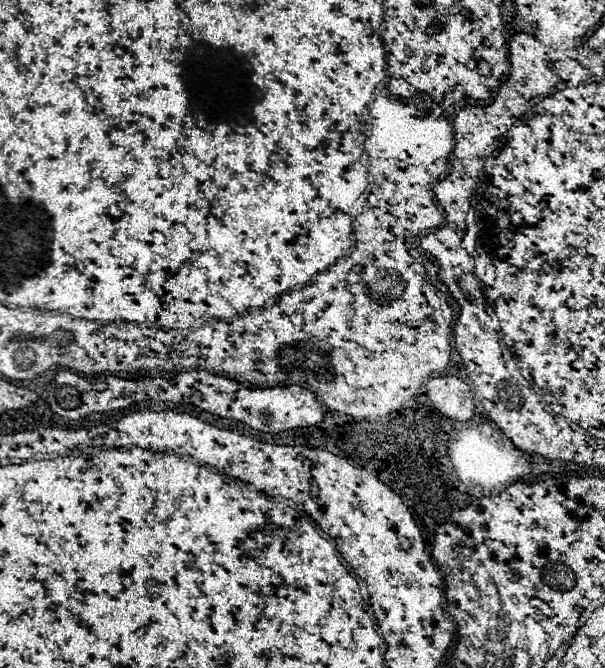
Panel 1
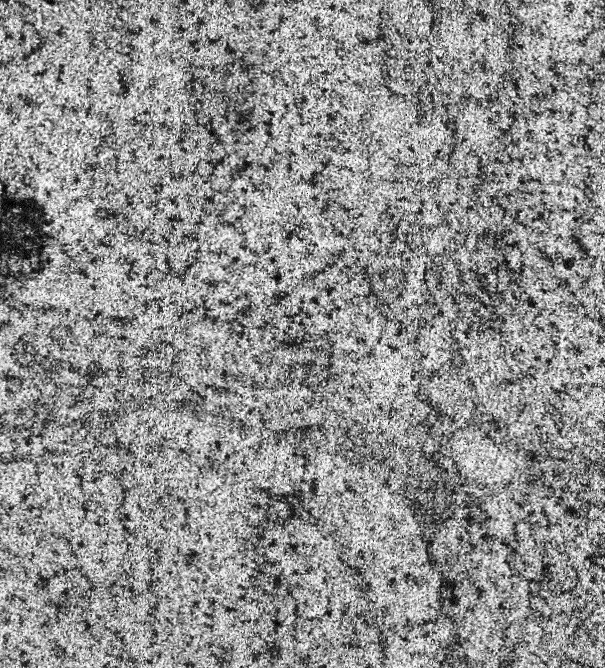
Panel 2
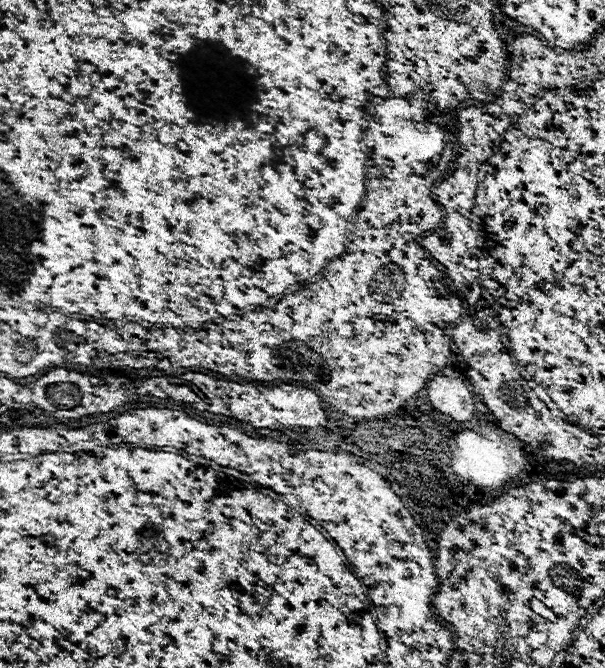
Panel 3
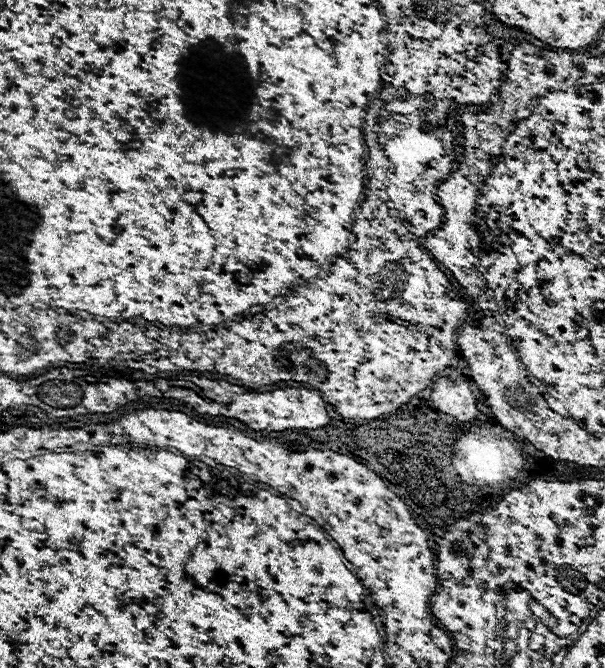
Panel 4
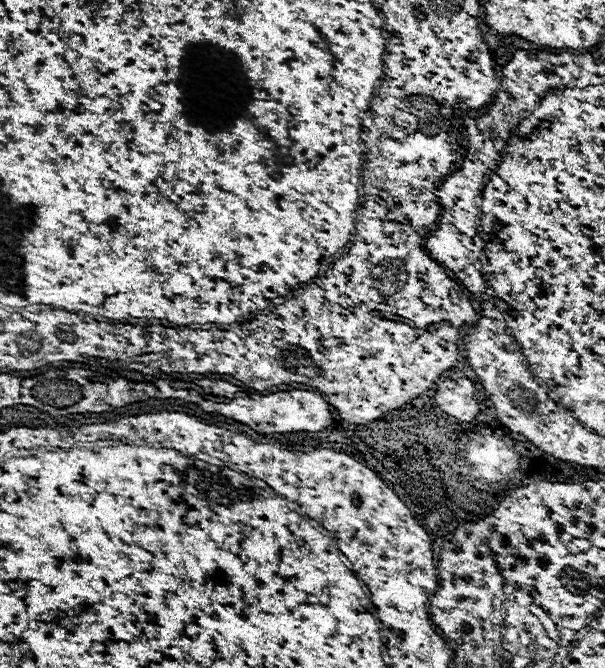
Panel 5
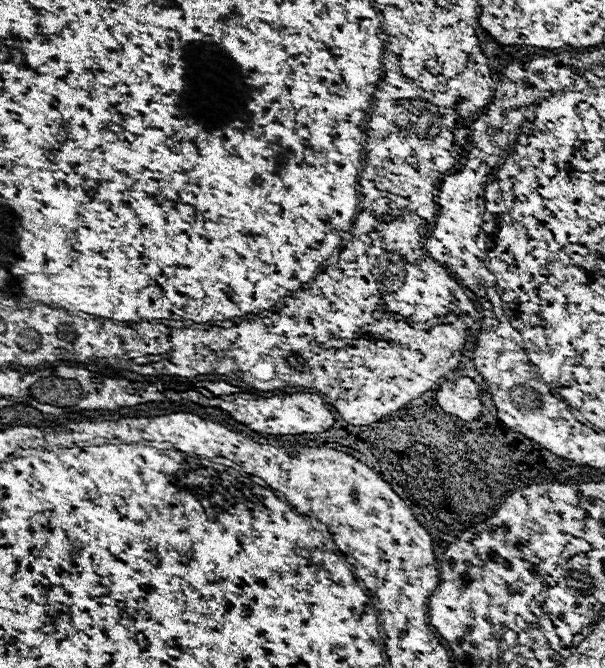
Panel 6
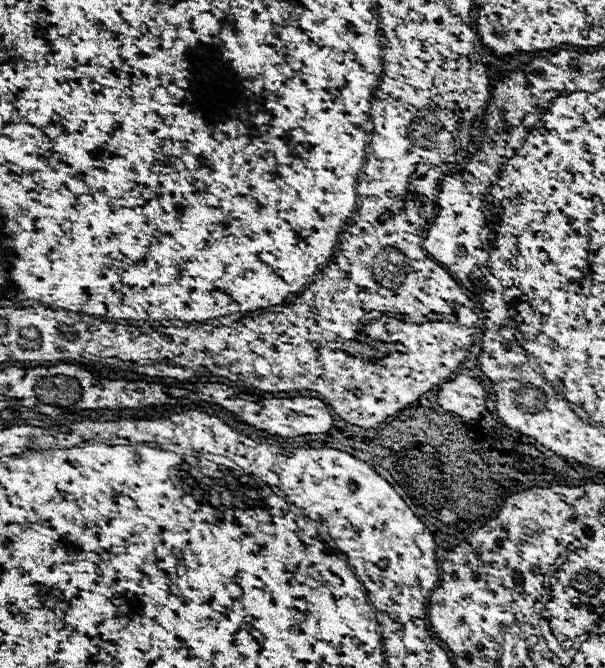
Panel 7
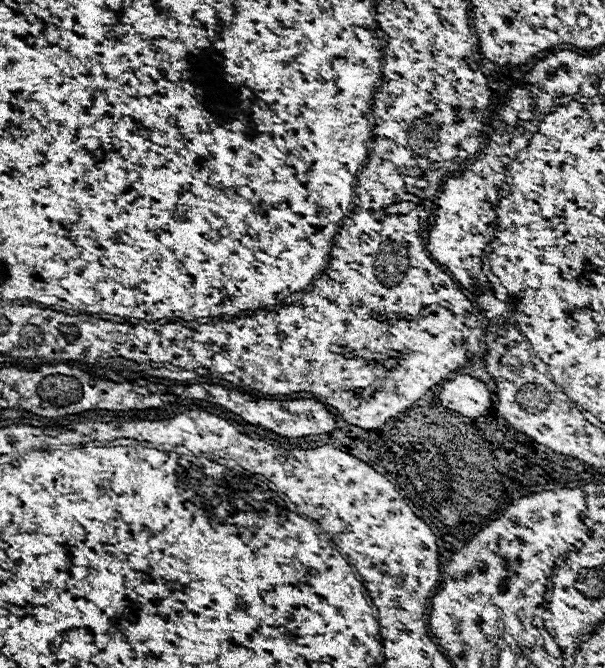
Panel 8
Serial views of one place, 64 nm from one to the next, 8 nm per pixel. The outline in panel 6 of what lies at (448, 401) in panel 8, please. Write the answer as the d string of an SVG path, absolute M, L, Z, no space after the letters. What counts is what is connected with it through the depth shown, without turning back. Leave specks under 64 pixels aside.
M460 376L456 380L446 380L440 384L436 402L440 408L452 416L458 416L464 422L472 422L480 416L480 388L472 378Z

